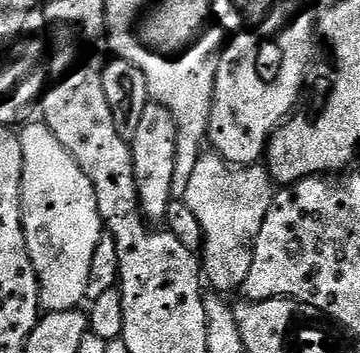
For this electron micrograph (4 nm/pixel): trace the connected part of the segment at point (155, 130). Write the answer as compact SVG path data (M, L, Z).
M156 104L148 105L139 120L139 129L131 140L131 149L135 168L135 188L139 192L141 212L150 223L160 223L167 208L175 201L171 192L171 180L175 180L177 121L172 112Z

